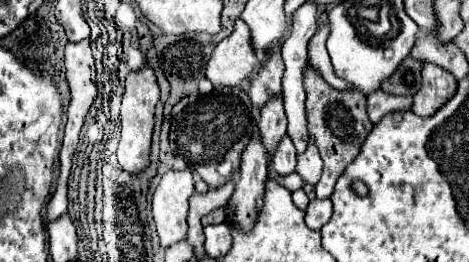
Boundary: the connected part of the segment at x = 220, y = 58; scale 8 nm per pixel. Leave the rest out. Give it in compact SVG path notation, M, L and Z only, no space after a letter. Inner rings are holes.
M235 21L235 29L225 37L207 63L207 79L215 87L237 87L257 67L255 49L249 41L249 27L243 21Z

